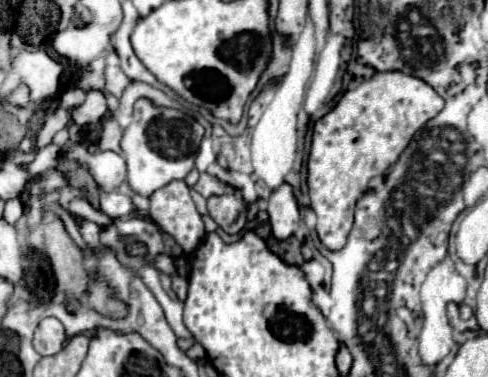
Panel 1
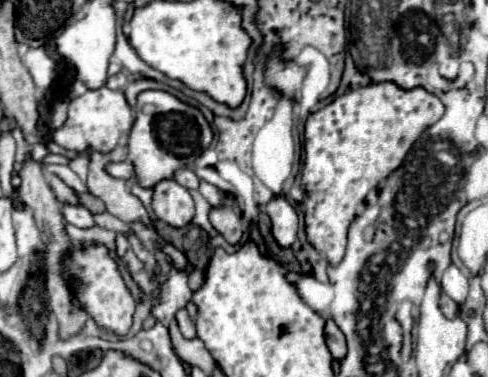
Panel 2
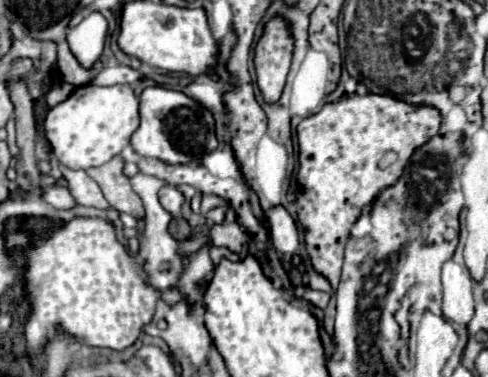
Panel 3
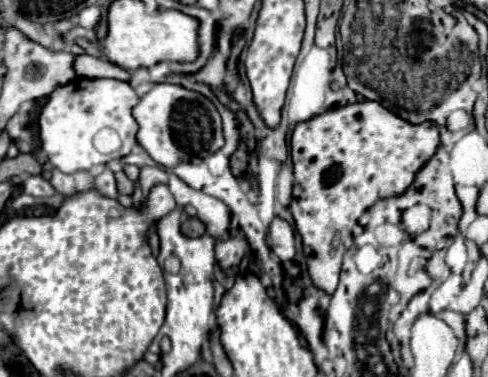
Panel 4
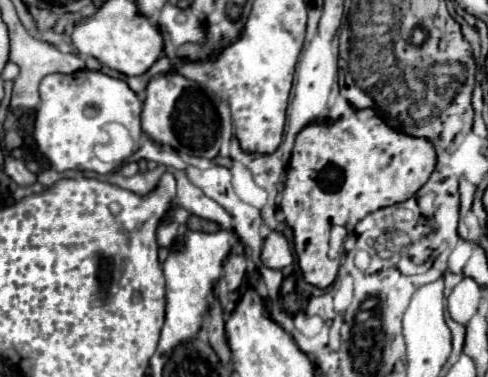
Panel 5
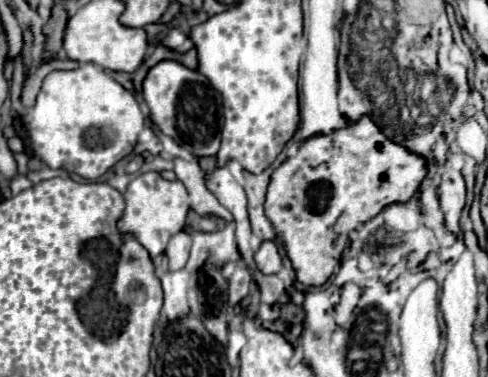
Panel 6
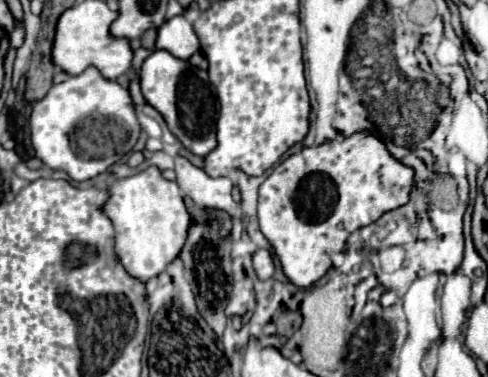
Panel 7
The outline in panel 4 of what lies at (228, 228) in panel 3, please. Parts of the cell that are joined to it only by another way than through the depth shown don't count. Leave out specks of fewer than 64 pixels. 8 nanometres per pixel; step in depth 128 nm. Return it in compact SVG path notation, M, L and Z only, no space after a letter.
M230 236L230 238L220 238L216 242L216 260L220 262L222 268L230 268L230 266L236 266L240 264L242 256L246 254L248 250L248 242L240 236Z

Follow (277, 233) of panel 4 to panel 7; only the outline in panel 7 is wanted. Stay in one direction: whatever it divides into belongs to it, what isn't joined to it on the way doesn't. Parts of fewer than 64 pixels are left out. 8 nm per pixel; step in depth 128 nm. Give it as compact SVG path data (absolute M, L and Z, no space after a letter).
M260 248L260 250L254 252L254 270L256 270L260 280L272 278L272 274L274 274L274 260L272 260L268 250Z

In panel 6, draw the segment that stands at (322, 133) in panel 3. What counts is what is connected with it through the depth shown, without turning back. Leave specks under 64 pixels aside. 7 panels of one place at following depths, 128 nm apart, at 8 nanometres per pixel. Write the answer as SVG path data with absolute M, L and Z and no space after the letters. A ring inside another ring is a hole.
M368 116L328 136L306 138L296 156L274 170L266 194L266 216L282 236L298 280L304 286L326 284L334 270L328 252L342 250L348 232L374 218L382 208L408 202L426 174L426 160L388 140ZM336 234L340 234L338 248L332 246Z

